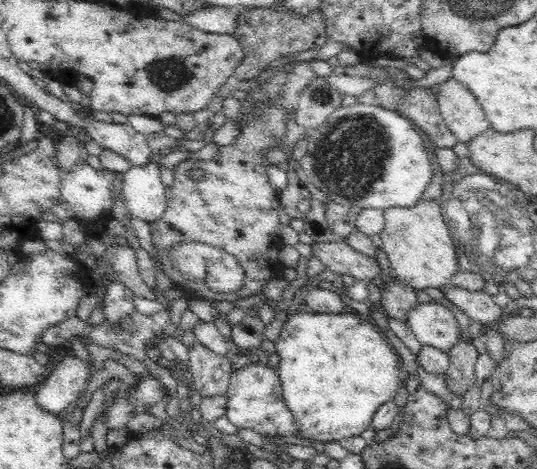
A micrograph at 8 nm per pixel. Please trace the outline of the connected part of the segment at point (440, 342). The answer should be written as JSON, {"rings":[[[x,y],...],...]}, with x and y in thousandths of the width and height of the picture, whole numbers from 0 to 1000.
{"rings":[[[819,642],[780,648],[758,665],[756,695],[784,740],[808,740],[832,753],[853,725],[855,693],[844,665]]]}

